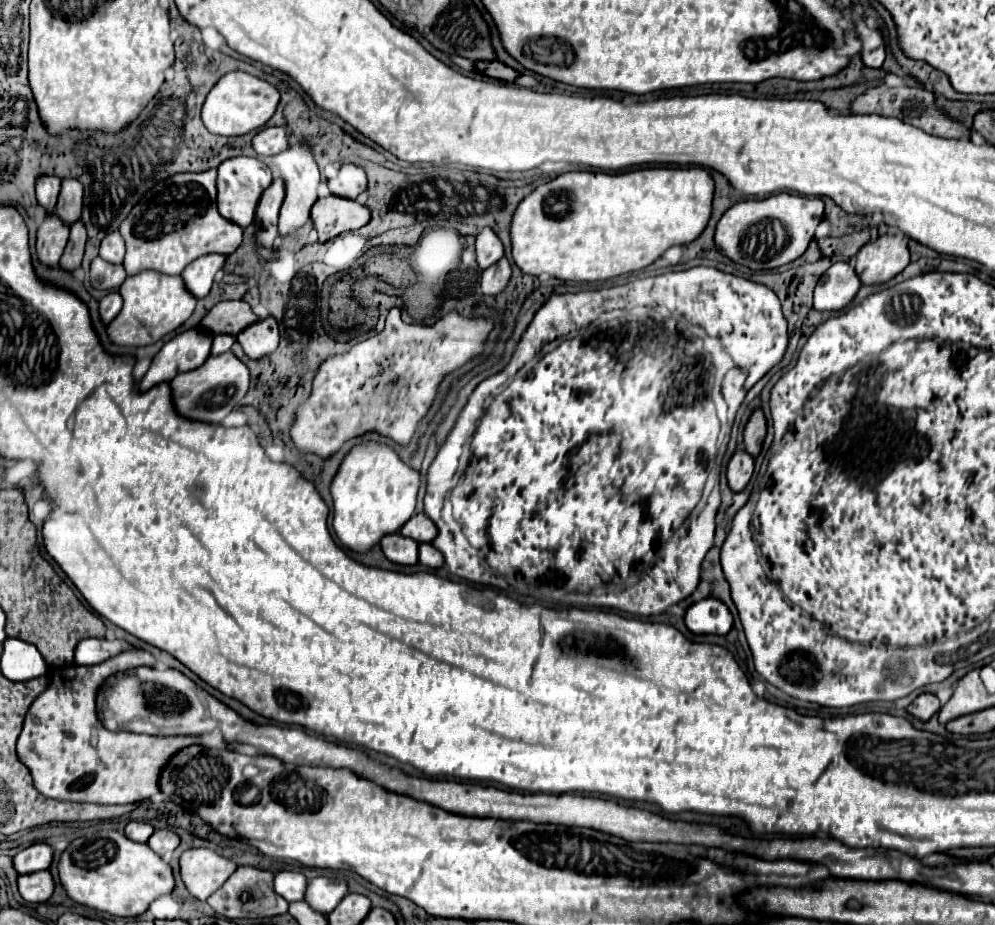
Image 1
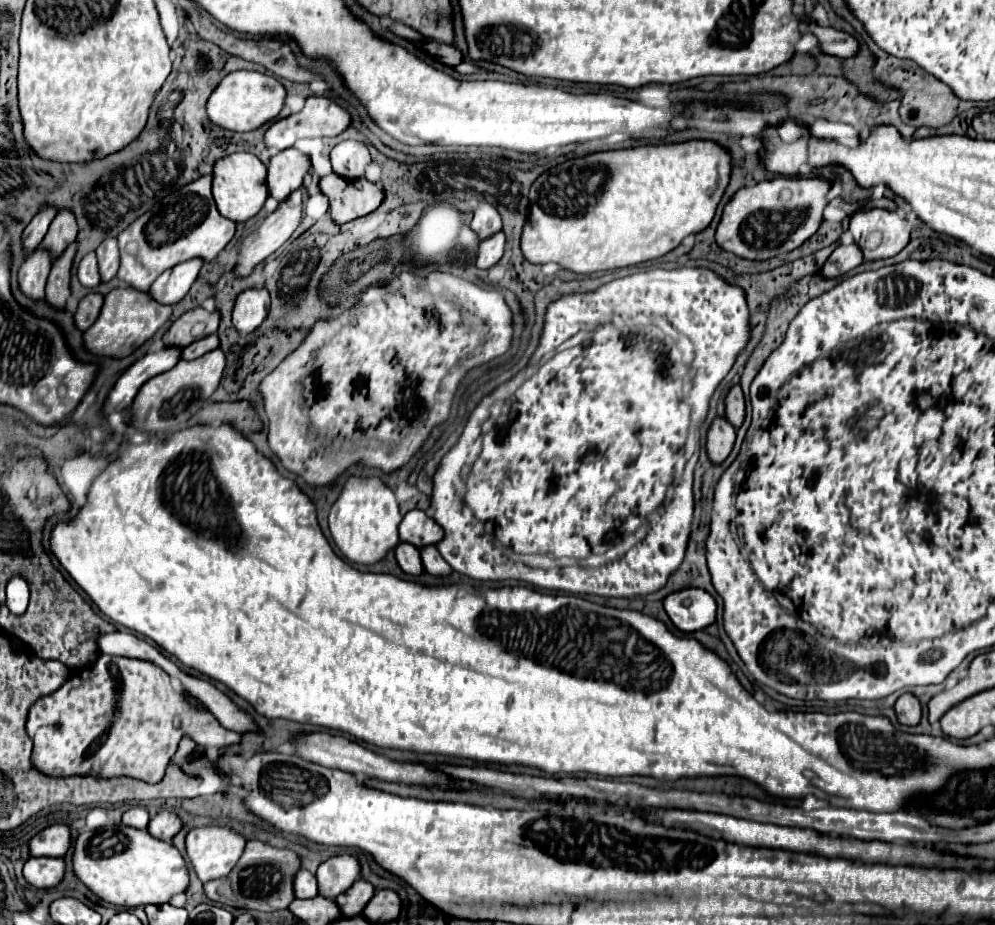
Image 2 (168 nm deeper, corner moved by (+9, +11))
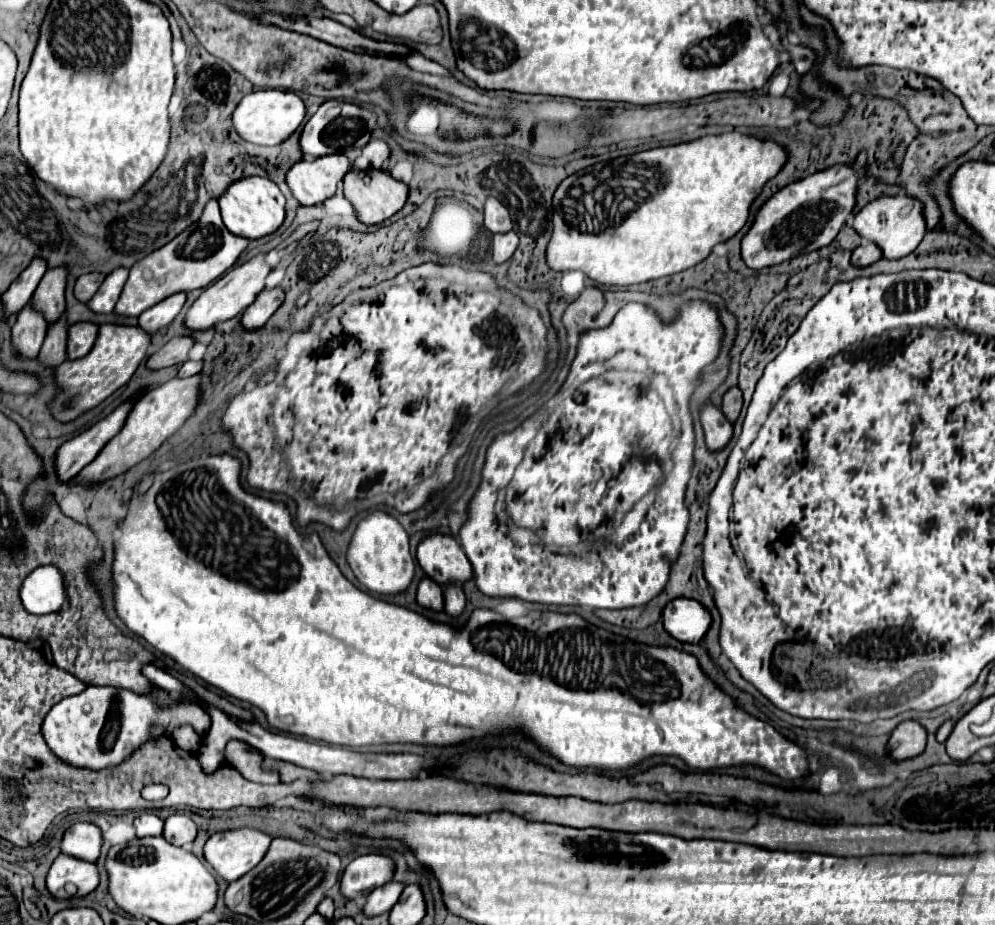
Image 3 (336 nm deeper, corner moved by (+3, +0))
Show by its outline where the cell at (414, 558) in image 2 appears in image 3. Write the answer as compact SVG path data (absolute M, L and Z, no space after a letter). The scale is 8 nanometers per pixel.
M424 576L420 580L418 590L416 590L416 600L424 608L432 608L432 610L442 610L444 608L442 588L432 578L428 578L428 576Z

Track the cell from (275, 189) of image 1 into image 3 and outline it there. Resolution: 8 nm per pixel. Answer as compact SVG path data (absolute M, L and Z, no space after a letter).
M344 154L300 160L288 170L286 184L302 206L314 206L334 196L338 182L348 170L350 160Z

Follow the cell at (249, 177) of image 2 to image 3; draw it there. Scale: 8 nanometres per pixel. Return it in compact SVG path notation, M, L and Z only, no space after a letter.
M246 176L232 182L218 198L218 202L226 228L242 238L262 238L278 230L278 226L284 222L286 198L280 188L266 176Z

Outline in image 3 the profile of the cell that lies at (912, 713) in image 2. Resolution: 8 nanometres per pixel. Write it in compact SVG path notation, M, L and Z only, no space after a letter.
M904 720L892 732L888 748L890 748L892 756L898 760L912 758L912 756L922 754L924 746L926 746L926 736L928 734L922 724L918 724L916 720Z

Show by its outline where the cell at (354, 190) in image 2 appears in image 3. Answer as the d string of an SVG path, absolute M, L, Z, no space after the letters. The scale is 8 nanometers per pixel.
M350 170L342 180L342 192L344 192L344 198L354 206L358 222L366 226L384 222L386 218L396 214L406 204L406 198L408 198L408 186L394 180L390 174L382 170L364 170L364 172Z

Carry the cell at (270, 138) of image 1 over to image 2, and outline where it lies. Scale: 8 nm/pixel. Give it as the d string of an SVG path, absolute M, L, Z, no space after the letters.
M310 95L300 113L294 113L294 115L290 115L286 119L276 121L266 131L266 143L268 143L268 147L276 147L278 151L284 151L284 149L292 147L298 139L306 139L306 137L338 137L350 127L350 123L352 123L352 115L346 109L342 109L338 103L334 103L328 97Z

